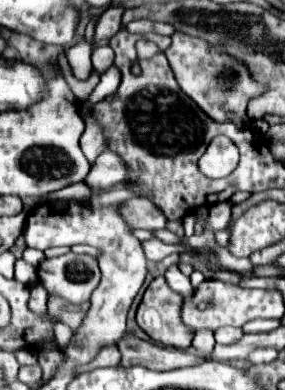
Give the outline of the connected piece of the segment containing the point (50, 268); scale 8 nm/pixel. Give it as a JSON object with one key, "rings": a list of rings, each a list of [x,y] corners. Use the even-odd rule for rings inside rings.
{"rings":[[[76,253],[44,259],[38,265],[38,281],[48,295],[58,295],[70,303],[84,303],[100,283],[98,261]]]}

